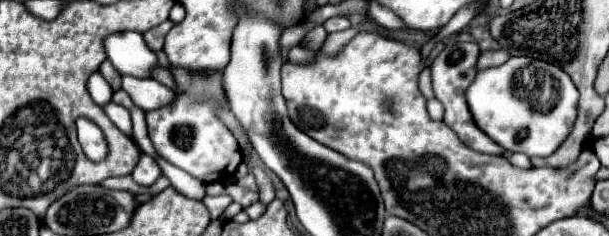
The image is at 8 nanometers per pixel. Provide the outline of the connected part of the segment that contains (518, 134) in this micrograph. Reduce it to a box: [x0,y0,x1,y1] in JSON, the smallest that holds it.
[466,57,578,157]

